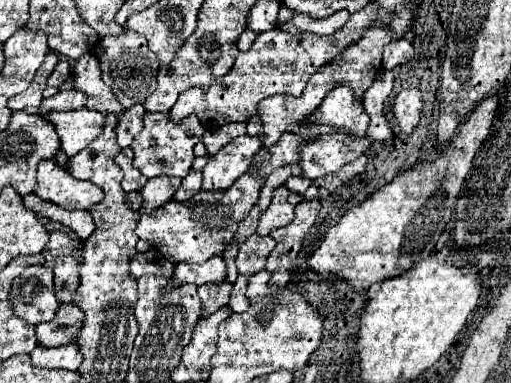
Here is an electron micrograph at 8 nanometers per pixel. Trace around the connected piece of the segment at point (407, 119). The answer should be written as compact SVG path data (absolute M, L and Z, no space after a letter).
M407 87L401 89L401 93L397 93L395 101L393 101L393 113L397 117L397 123L401 127L403 133L411 133L415 129L415 125L421 119L421 107L423 107L423 99L421 99L421 91L419 87Z

